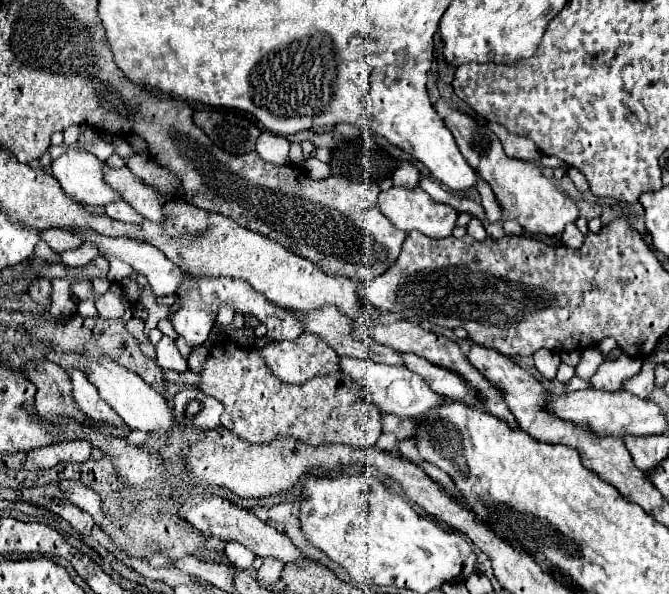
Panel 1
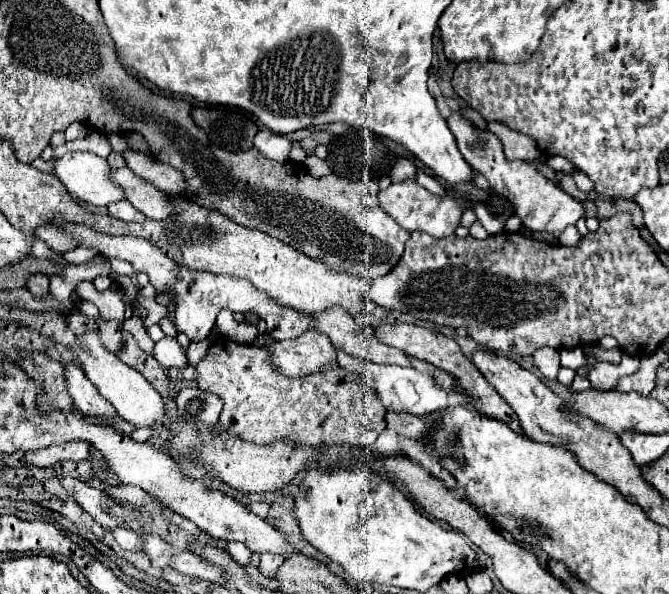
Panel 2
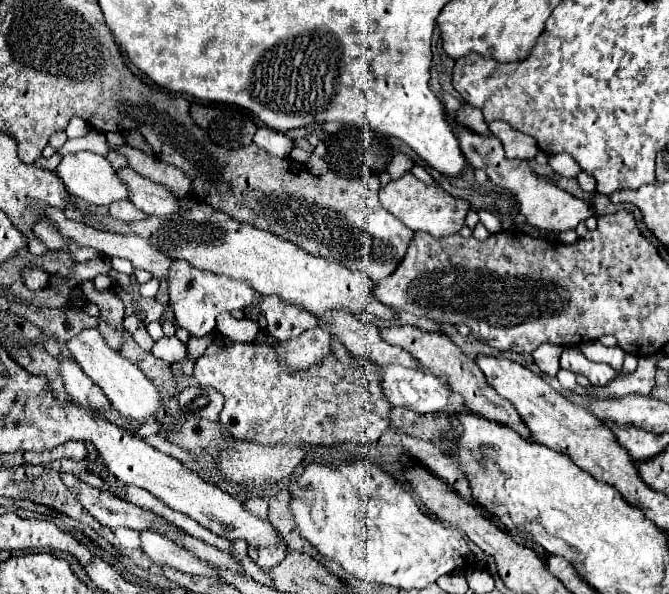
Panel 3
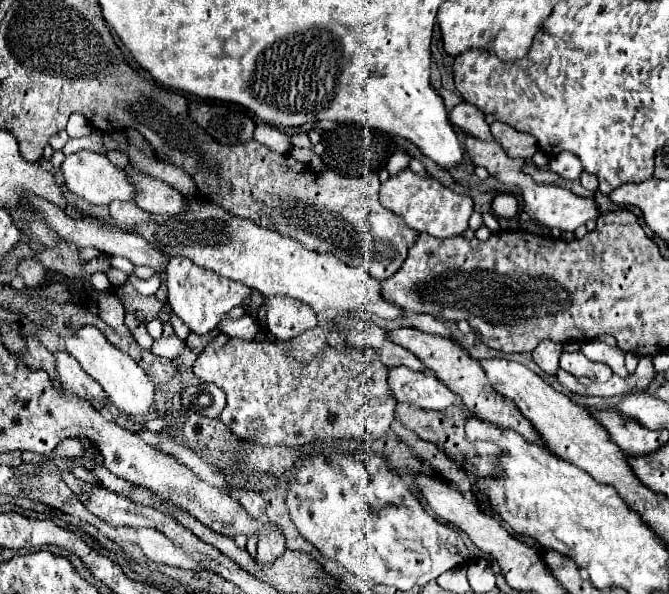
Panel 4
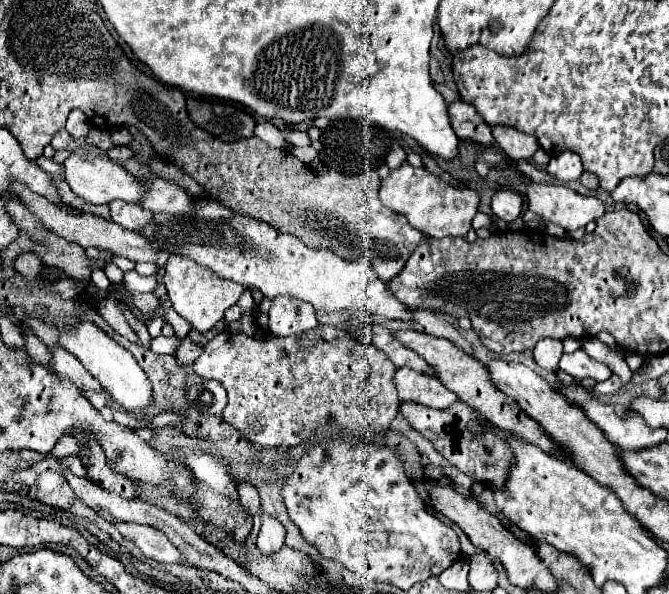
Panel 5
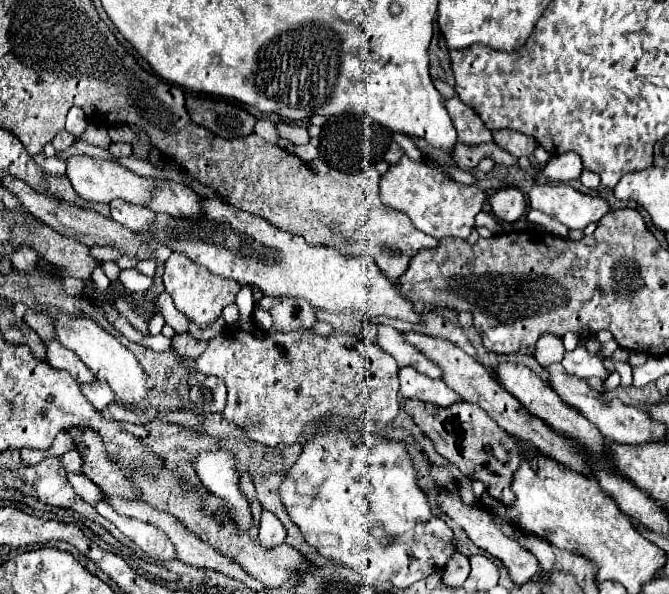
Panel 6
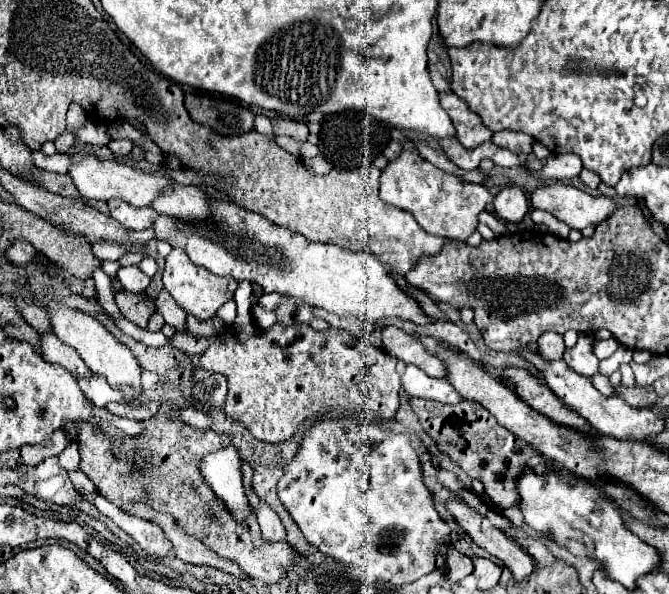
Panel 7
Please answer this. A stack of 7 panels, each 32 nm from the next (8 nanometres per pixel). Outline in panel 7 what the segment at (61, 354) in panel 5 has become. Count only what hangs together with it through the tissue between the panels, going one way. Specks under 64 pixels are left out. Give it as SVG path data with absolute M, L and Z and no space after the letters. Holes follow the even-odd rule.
M48 330L40 336L40 350L42 350L44 360L64 366L72 376L90 374L90 368L84 364L84 360L78 356L78 352L72 350L70 346L66 346L52 330Z

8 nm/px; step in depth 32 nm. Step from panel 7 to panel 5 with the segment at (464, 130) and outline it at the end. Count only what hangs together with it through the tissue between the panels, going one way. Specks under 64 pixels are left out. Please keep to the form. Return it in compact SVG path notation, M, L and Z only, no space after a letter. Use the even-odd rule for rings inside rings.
M454 100L448 106L448 112L452 116L452 126L462 142L474 142L474 144L494 142L488 124L484 124L482 116L470 104L464 104L462 100Z

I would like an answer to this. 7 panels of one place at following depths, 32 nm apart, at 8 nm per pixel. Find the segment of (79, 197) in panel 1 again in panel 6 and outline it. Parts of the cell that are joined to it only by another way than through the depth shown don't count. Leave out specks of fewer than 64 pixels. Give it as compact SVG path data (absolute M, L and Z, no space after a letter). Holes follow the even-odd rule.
M72 156L72 158L68 158L66 174L68 174L74 190L80 194L80 198L84 198L88 202L108 204L114 198L122 198L130 204L146 206L148 200L152 198L156 186L158 186L158 180L134 174L128 168L124 168L122 164L118 164L116 160L102 160L102 158L92 158L92 156Z

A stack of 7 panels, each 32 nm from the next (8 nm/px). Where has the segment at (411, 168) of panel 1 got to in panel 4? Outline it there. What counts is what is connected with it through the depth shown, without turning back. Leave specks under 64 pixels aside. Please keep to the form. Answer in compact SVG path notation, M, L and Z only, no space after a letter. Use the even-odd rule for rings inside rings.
M394 148L394 154L390 154L386 168L388 168L390 174L396 174L396 172L400 172L402 168L406 168L408 162L410 162L410 156L408 156L402 148Z

